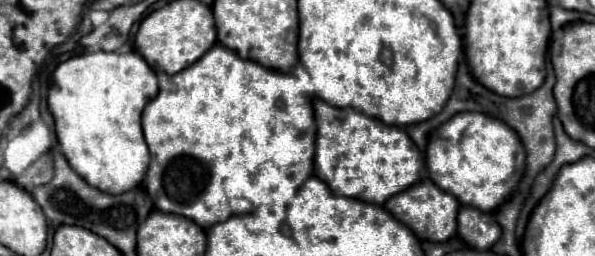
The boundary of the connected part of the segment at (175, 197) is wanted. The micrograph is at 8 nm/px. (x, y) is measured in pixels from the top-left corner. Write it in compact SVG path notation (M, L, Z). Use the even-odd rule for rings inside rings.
M214 44L198 62L194 62L194 66L188 66L186 70L174 74L170 80L176 84L176 90L160 90L158 96L154 100L150 100L150 104L142 112L144 138L150 148L150 156L152 156L152 164L146 172L144 186L146 186L148 196L154 200L154 206L162 212L186 216L202 228L224 222L226 218L236 216L236 214L248 214L258 208L288 206L290 200L296 196L298 188L314 172L314 150L316 150L316 120L314 120L314 106L312 106L314 92L312 92L310 76L306 74L306 70L300 66L300 78L292 72L276 72L276 70L270 70L270 68L254 62L254 60L240 58L234 50L230 50L222 44Z

